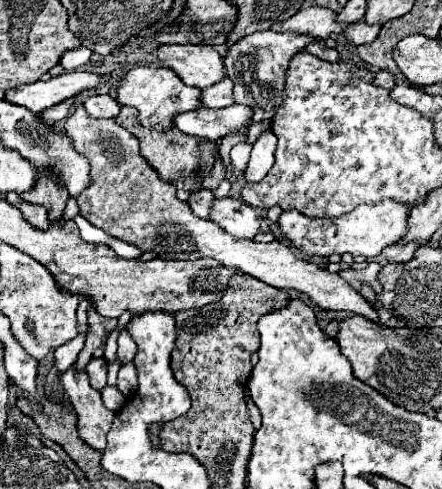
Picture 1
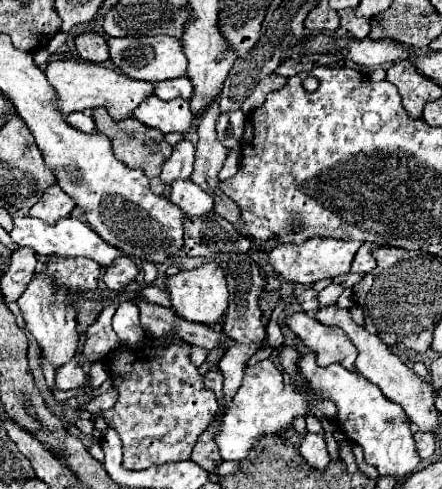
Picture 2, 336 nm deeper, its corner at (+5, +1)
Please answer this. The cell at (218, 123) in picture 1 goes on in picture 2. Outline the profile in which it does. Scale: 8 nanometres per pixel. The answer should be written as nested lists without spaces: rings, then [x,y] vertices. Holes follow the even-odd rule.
[[[152,95],[134,111],[134,115],[140,123],[148,127],[158,127],[164,133],[178,131],[186,135],[192,127],[196,127],[198,117],[192,113],[188,99],[172,99],[162,101],[160,97]]]

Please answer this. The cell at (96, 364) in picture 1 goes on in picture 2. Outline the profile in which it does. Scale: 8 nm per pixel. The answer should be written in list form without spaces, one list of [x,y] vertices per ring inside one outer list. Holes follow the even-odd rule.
[[[76,359],[62,365],[60,371],[56,373],[56,389],[60,391],[72,391],[88,385],[90,385],[90,375],[84,373],[84,369],[78,365]]]

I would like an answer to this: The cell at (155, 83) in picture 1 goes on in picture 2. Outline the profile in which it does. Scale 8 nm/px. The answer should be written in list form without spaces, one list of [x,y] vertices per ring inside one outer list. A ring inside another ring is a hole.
[[[52,61],[52,63],[46,65],[46,77],[48,77],[48,83],[60,95],[60,111],[62,113],[106,107],[110,111],[110,117],[116,119],[116,121],[132,117],[134,109],[144,99],[148,99],[148,95],[154,95],[154,91],[156,91],[152,83],[124,77],[122,73],[118,73],[110,67],[102,67],[102,65],[94,65],[94,63]]]

